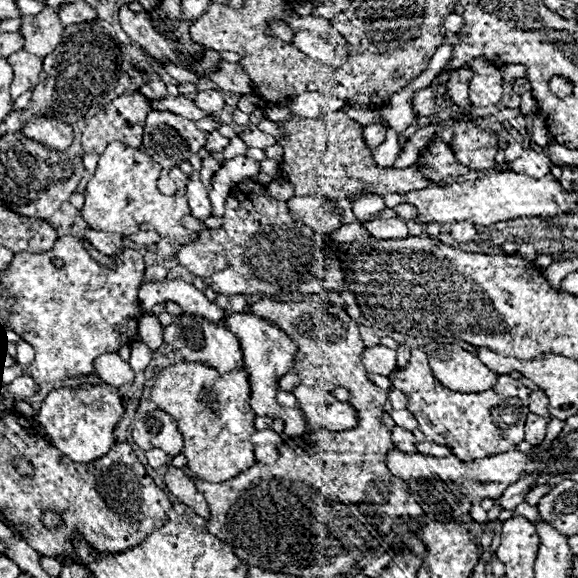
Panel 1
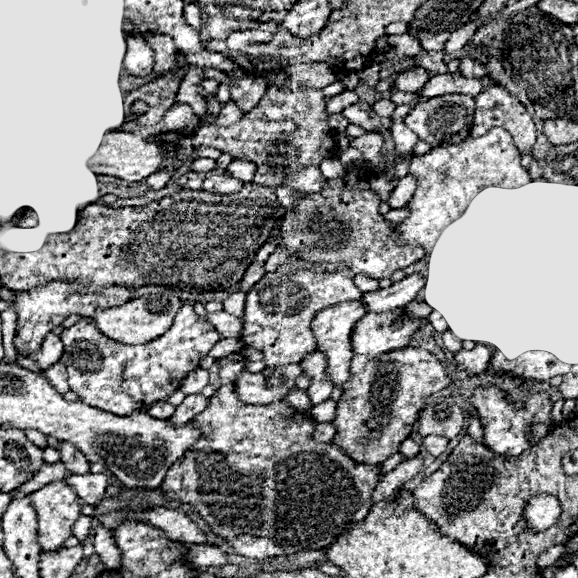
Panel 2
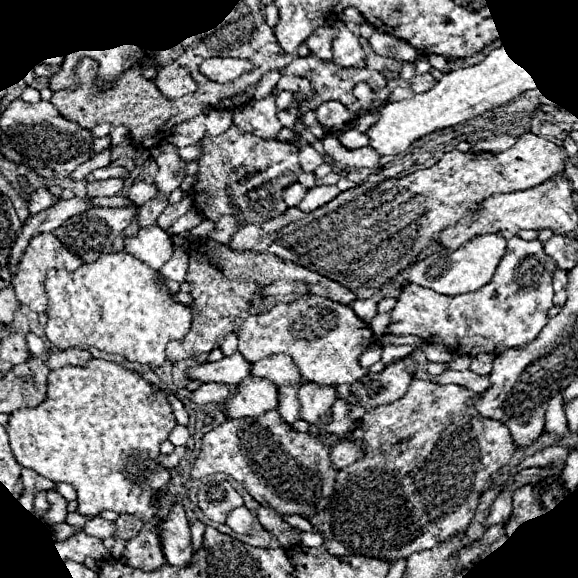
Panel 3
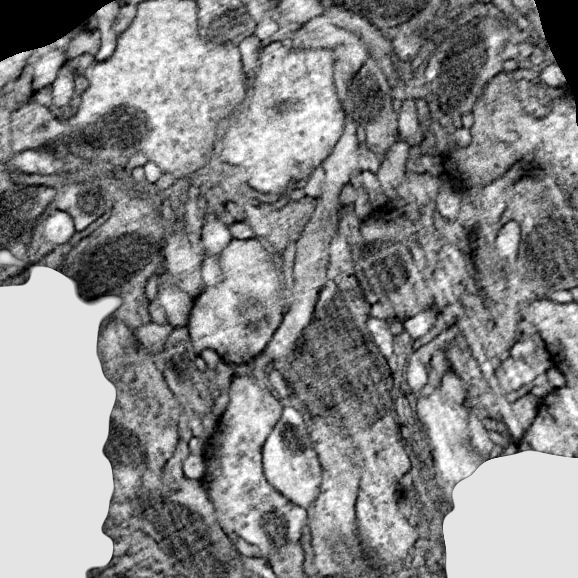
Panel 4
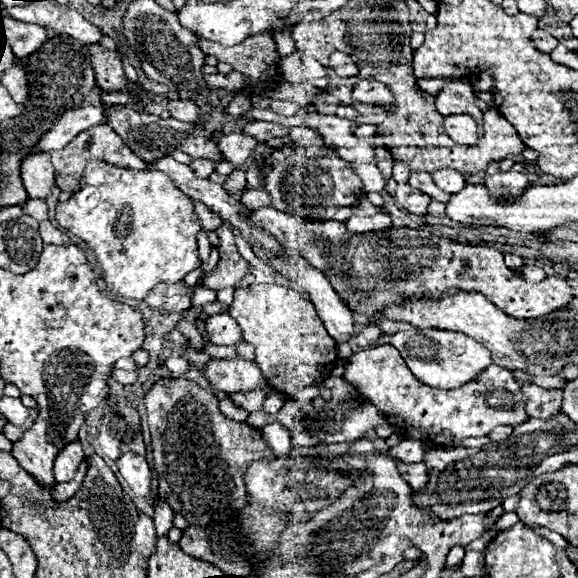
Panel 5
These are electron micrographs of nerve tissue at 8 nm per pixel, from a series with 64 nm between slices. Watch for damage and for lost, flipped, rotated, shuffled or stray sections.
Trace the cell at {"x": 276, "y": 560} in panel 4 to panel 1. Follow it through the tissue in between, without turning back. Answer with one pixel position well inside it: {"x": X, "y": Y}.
{"x": 539, "y": 401}

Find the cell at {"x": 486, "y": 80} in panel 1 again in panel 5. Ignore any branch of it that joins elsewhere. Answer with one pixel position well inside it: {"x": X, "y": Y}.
{"x": 462, "y": 129}

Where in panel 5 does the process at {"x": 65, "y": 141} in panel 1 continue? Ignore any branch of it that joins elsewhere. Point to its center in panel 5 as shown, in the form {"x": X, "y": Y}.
{"x": 38, "y": 174}

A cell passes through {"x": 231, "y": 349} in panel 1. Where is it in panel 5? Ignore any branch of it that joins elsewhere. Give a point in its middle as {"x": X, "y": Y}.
{"x": 233, "y": 377}

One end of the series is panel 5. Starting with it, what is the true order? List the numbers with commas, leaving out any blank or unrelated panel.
5, 4, 3, 2, 1

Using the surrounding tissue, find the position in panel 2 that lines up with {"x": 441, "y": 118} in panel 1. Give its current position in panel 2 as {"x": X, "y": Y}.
{"x": 185, "y": 80}

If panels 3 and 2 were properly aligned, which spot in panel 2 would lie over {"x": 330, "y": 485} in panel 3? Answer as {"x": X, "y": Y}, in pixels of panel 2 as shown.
{"x": 339, "y": 454}

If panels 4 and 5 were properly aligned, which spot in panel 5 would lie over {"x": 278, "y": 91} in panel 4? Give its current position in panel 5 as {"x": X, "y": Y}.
{"x": 104, "y": 219}

